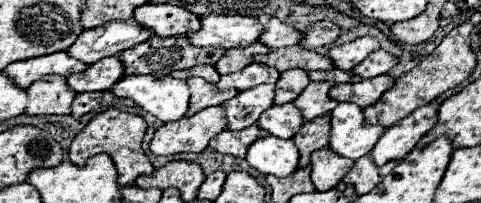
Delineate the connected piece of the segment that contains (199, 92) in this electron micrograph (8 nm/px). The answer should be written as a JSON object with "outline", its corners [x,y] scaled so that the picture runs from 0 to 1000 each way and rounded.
{"outline":[[[397,379],[389,389],[389,419],[397,438],[397,498],[393,498],[393,537],[385,567],[405,567],[410,547],[426,537],[426,527],[443,527],[443,517],[459,517],[472,488],[489,478],[497,448],[493,438],[476,438],[476,448],[455,448],[443,409],[430,409],[418,379]]]}

